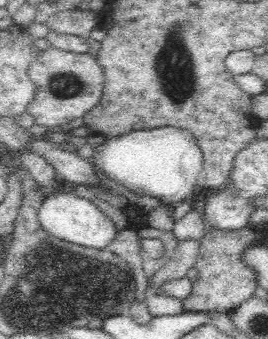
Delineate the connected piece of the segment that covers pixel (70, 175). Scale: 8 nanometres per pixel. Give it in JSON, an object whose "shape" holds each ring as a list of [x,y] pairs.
{"shape":[[[34,138],[34,142],[28,146],[28,152],[44,158],[44,162],[48,162],[54,168],[54,172],[64,184],[72,184],[72,186],[100,184],[100,180],[96,180],[94,168],[74,150],[54,146],[44,138]]]}

